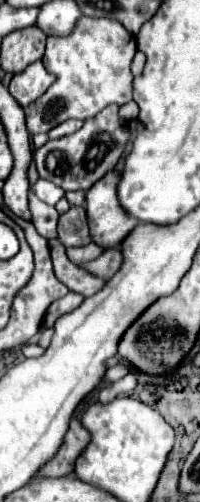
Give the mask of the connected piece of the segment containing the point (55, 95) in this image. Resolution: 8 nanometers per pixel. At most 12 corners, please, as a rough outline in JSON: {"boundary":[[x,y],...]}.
{"boundary":[[83,16],[49,36],[55,82],[25,108],[29,132],[87,120],[133,96],[137,46],[117,20]]}

